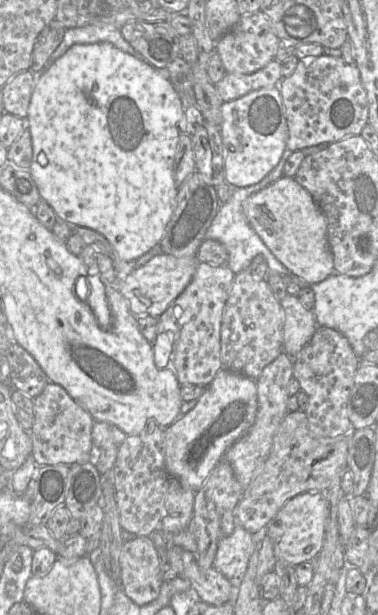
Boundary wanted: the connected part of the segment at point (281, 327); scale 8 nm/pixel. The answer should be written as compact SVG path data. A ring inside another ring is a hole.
M243 270L235 274L230 294L227 299L221 323L221 362L223 369L242 374L253 380L258 380L261 376L264 368L274 362L276 359L281 358L284 355L290 355L289 353L289 336L288 336L288 325L286 321L285 311L283 304L275 297L266 280L256 279L248 270Z

